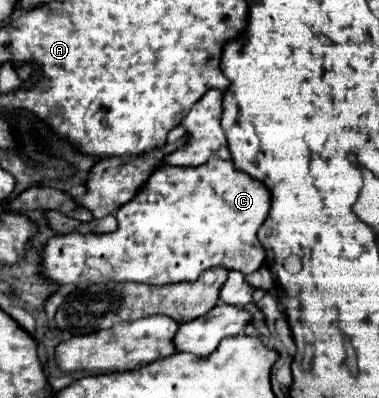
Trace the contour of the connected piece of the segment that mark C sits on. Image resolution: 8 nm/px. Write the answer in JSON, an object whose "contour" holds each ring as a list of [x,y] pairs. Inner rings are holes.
{"contour":[[[212,157],[212,161],[198,167],[170,167],[160,165],[152,177],[146,181],[144,189],[118,211],[116,233],[96,233],[96,235],[58,235],[52,237],[42,253],[44,275],[60,285],[68,283],[112,283],[112,281],[136,281],[148,285],[172,285],[182,281],[196,281],[198,275],[212,267],[236,269],[250,275],[262,267],[266,261],[266,251],[260,245],[256,231],[264,223],[270,211],[270,191],[262,181],[252,179],[234,169],[232,161]]]}

